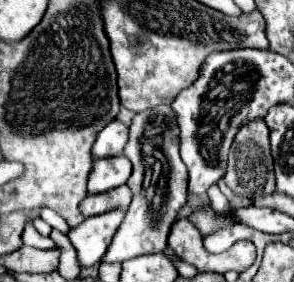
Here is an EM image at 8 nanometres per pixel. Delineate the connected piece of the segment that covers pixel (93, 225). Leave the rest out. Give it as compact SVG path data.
M112 210L100 216L92 216L92 218L86 218L80 226L76 226L68 234L72 246L78 252L80 266L94 266L102 260L124 216L126 216L126 210Z

